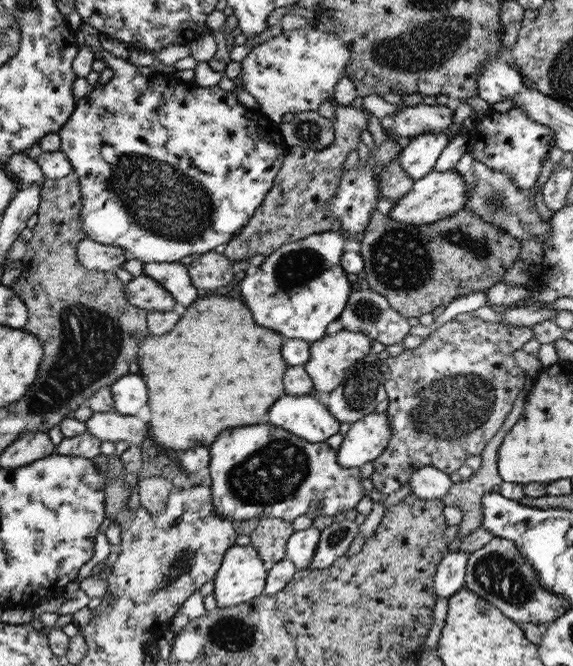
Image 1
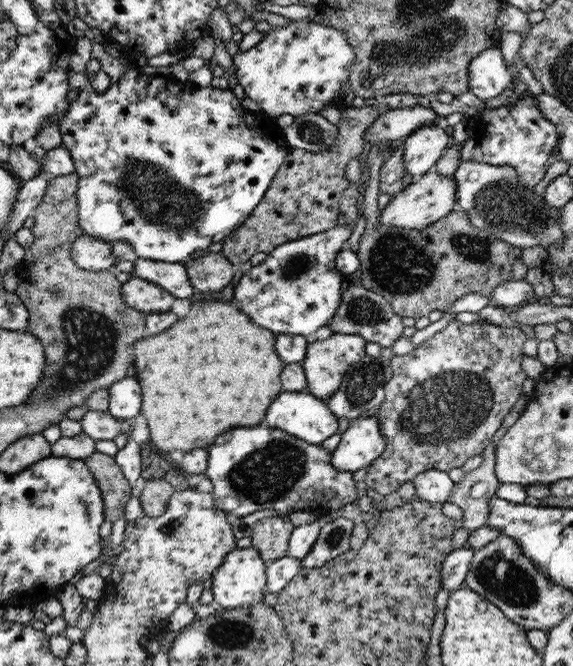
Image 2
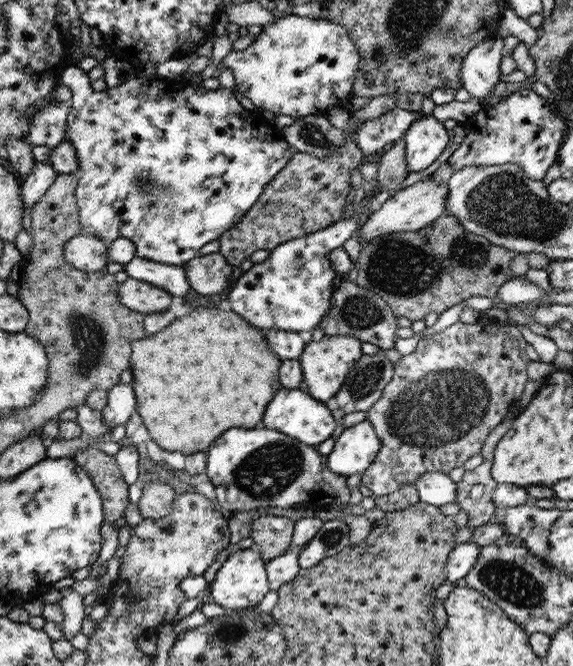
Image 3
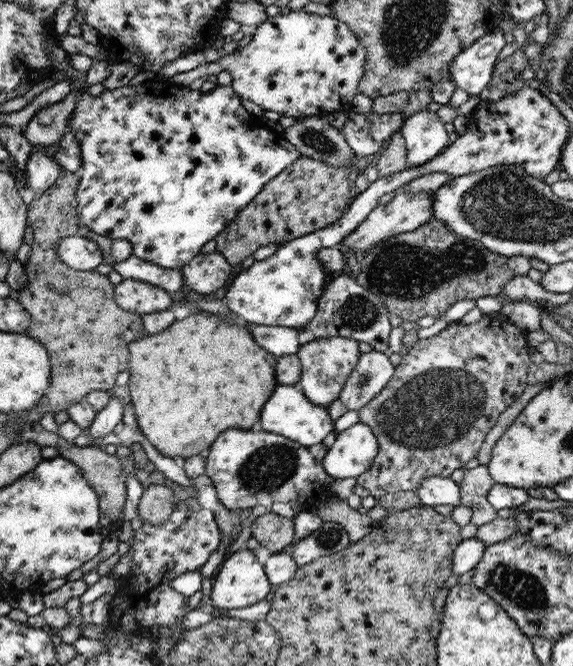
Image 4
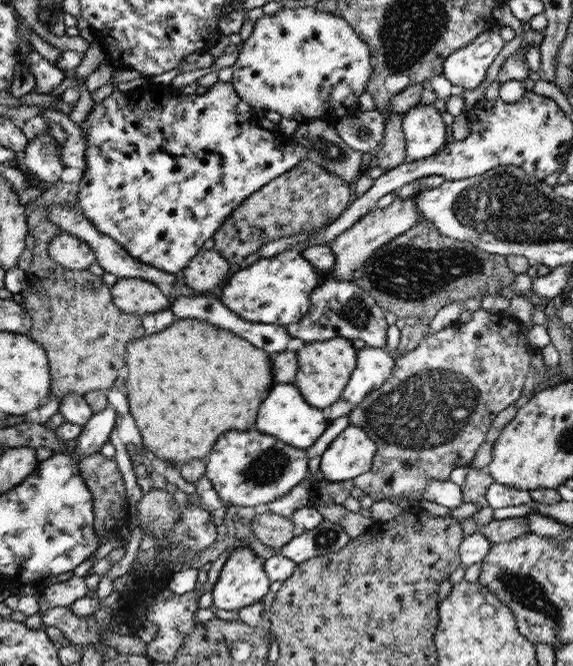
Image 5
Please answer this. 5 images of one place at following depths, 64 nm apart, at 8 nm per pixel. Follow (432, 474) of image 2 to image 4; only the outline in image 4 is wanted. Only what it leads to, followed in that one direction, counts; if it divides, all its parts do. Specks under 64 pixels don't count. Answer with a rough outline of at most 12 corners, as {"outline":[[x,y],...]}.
{"outline":[[450,477],[422,479],[422,505],[461,504],[460,486]]}

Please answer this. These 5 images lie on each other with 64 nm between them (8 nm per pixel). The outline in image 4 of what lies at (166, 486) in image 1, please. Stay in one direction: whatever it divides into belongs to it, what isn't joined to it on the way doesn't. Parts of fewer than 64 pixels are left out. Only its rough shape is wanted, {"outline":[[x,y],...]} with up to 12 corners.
{"outline":[[159,484],[144,488],[138,506],[144,524],[161,526],[177,498]]}

